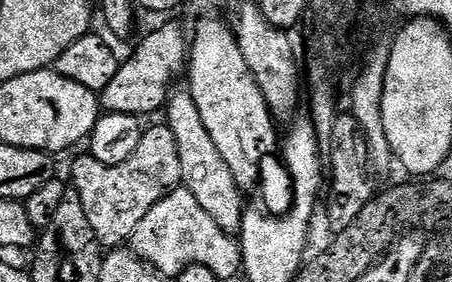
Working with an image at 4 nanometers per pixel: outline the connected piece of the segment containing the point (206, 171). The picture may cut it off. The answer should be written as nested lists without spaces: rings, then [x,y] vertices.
[[[172,91],[165,105],[165,123],[173,130],[173,138],[177,138],[177,154],[181,157],[183,171],[182,187],[197,198],[202,209],[212,216],[221,229],[232,234],[238,233],[243,227],[244,189],[237,186],[237,178],[233,178],[229,162],[221,158],[221,150],[217,150],[213,138],[209,138],[209,130],[205,130],[205,122],[201,122],[201,110],[197,110],[197,102],[193,102],[190,91],[179,91]]]

